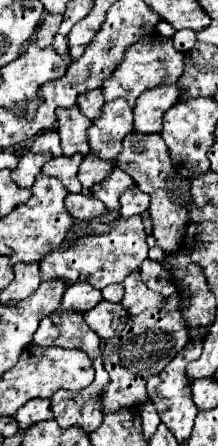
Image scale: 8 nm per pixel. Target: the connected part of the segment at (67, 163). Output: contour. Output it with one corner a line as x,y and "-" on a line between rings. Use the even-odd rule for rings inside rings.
76,153
72,157
56,157
56,159
50,159
44,167
42,167
42,173
44,175
50,175
50,177
56,177
66,189
68,193
78,193
80,191
80,181
76,177
78,173
78,165
82,163
84,155

